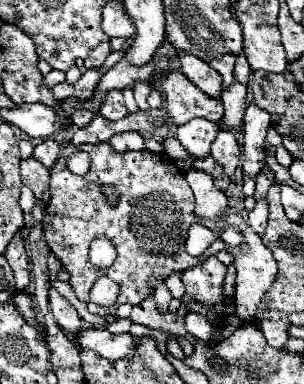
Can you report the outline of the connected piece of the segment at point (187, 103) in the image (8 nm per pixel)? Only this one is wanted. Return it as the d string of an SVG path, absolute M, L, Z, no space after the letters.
M175 69L161 77L161 93L165 95L165 109L173 125L183 125L195 117L217 123L223 117L221 99L203 95L199 87L193 87L191 79L183 71Z

